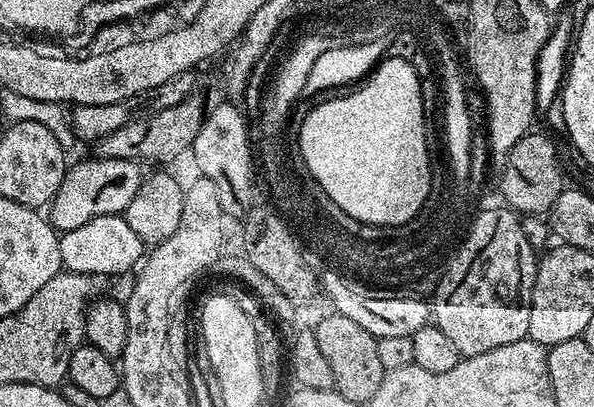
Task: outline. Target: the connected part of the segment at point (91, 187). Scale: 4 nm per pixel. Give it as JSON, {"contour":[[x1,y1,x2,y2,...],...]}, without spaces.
{"contour":[[107,156,93,159,82,160,79,164,71,163,67,167,64,182,60,182,48,205,48,219,59,233,76,230,76,226,84,226,84,222,92,222,92,218,125,213,128,202,132,202,136,190,140,190,144,171,139,161]]}

